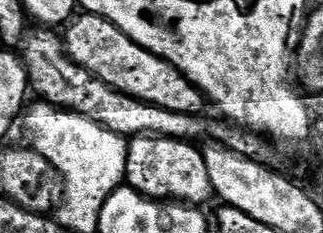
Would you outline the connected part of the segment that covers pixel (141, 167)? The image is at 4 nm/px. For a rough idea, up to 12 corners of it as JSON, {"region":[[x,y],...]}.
{"region":[[129,142],[125,182],[198,208],[214,197],[193,142]]}

